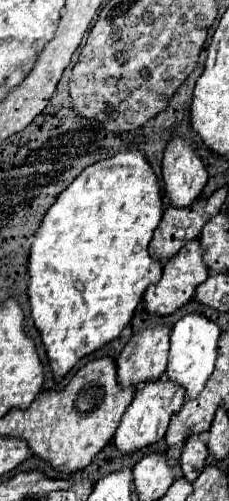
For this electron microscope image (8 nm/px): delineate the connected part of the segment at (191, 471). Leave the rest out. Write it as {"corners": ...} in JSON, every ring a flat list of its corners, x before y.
{"corners":[[193,435,187,439,187,443,183,445,183,451,181,451,183,477,189,483,193,483,205,465,207,465,207,445,201,441,201,437]]}

